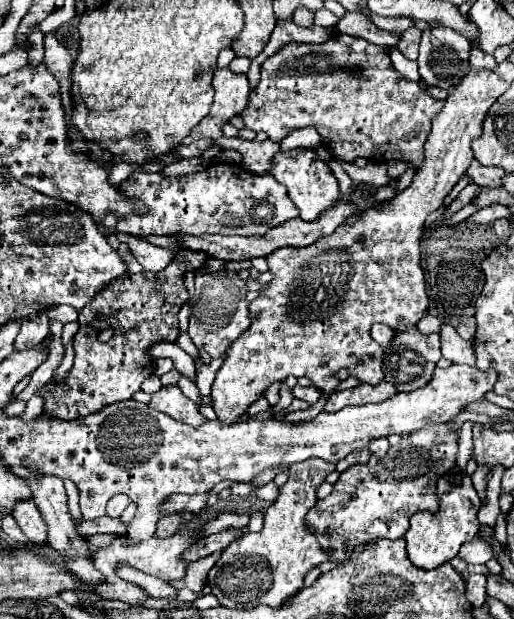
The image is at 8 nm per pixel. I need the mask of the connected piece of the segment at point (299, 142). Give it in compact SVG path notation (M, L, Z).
M309 126L291 131L287 137L280 142L280 149L288 151L293 148L315 148L320 145L322 139L315 128Z

